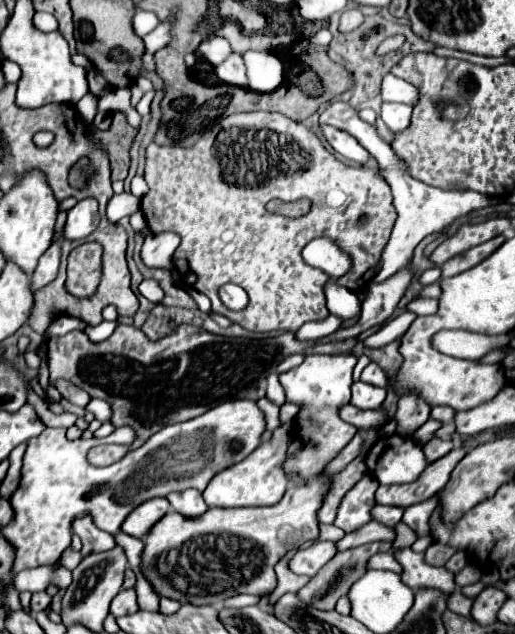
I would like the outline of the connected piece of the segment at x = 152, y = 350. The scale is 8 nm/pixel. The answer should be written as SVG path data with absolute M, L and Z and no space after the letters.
M405 268L405 272L397 272L397 276L391 276L389 280L385 280L385 284L371 284L367 300L361 306L359 320L355 324L351 324L349 328L343 326L337 332L333 332L331 336L325 336L321 340L297 340L295 332L285 332L275 338L253 342L247 338L223 338L223 336L213 336L209 332L193 332L193 328L179 328L173 336L169 336L169 340L157 340L157 344L153 344L151 340L145 340L145 334L139 328L121 326L117 340L103 340L103 344L93 344L85 332L73 330L65 336L59 336L57 340L53 340L53 338L49 340L51 380L67 378L73 384L77 384L79 388L83 388L85 392L89 392L91 396L97 396L97 398L109 402L111 410L113 410L109 422L115 428L131 426L135 430L133 446L139 448L141 444L145 444L145 440L149 440L163 426L201 416L203 412L207 412L227 400L247 398L249 392L259 388L261 380L271 372L271 368L275 368L275 364L285 360L289 354L305 354L307 348L313 348L323 342L357 338L361 332L369 330L371 326L379 326L379 324L387 322L393 316L393 312L397 310L397 304L399 304L403 292L407 290L411 278L413 278L411 268Z

